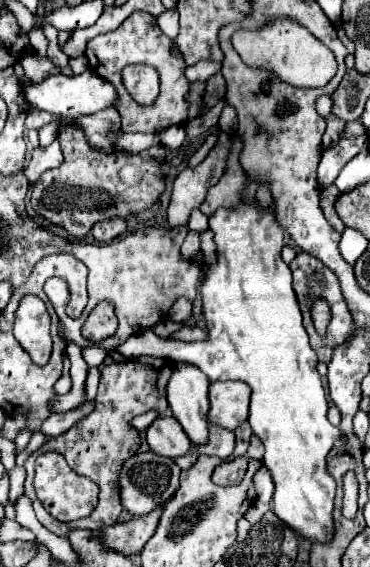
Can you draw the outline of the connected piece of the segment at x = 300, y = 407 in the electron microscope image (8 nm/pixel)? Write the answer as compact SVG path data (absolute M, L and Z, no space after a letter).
M241 202L241 206L235 206L233 210L217 210L217 214L211 214L209 218L209 228L213 230L213 242L215 242L215 248L217 248L217 262L207 266L205 268L205 278L201 282L201 300L203 300L203 318L205 318L205 326L207 326L207 338L203 342L177 342L177 340L165 340L165 338L159 338L153 330L143 330L141 334L133 334L127 338L127 342L123 342L121 346L113 348L113 350L105 350L103 346L91 346L91 348L85 348L83 350L83 358L89 366L101 366L109 356L111 352L117 352L121 354L125 360L127 358L139 358L141 354L157 354L157 358L169 358L173 362L193 362L197 368L201 368L211 382L215 380L241 380L245 384L249 384L251 388L251 410L249 410L249 424L253 428L253 432L263 440L265 444L265 456L263 456L263 464L265 468L271 472L273 476L273 482L275 482L275 494L273 494L273 512L285 522L289 524L299 536L307 538L307 540L313 540L313 542L327 542L333 538L333 518L331 518L331 512L333 512L333 498L335 498L335 480L325 472L325 456L327 452L335 446L337 438L341 438L341 428L333 426L329 420L327 420L327 398L325 398L325 390L321 386L321 376L317 372L317 356L313 352L313 348L309 346L309 338L307 338L307 332L301 324L301 312L299 312L299 304L297 304L297 296L293 292L293 286L291 286L291 270L289 266L281 260L281 248L283 248L283 228L281 224L277 222L277 216L275 216L275 206L271 208L261 208L255 204L245 204Z

